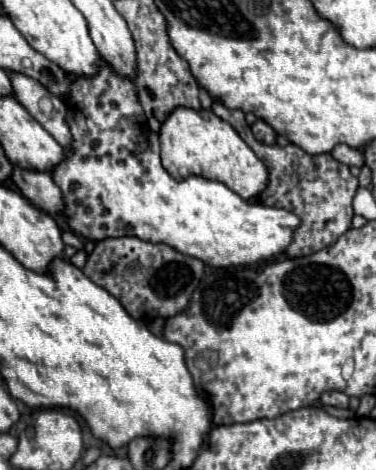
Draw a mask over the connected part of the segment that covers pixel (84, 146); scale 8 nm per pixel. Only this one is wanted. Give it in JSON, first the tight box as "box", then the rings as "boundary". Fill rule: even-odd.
{"box":[53,63,301,267],"boundary":[[[101,63],[97,77],[73,77],[71,107],[67,109],[67,121],[73,133],[73,149],[65,151],[65,161],[53,169],[53,181],[65,195],[65,217],[69,227],[87,239],[101,241],[101,237],[133,235],[143,241],[165,243],[179,253],[197,257],[209,267],[237,267],[255,265],[271,257],[283,255],[293,241],[301,219],[277,207],[259,203],[247,203],[229,187],[205,177],[189,177],[175,181],[161,165],[159,137],[149,129],[147,117],[141,109],[137,89],[133,81],[121,79]]]}

